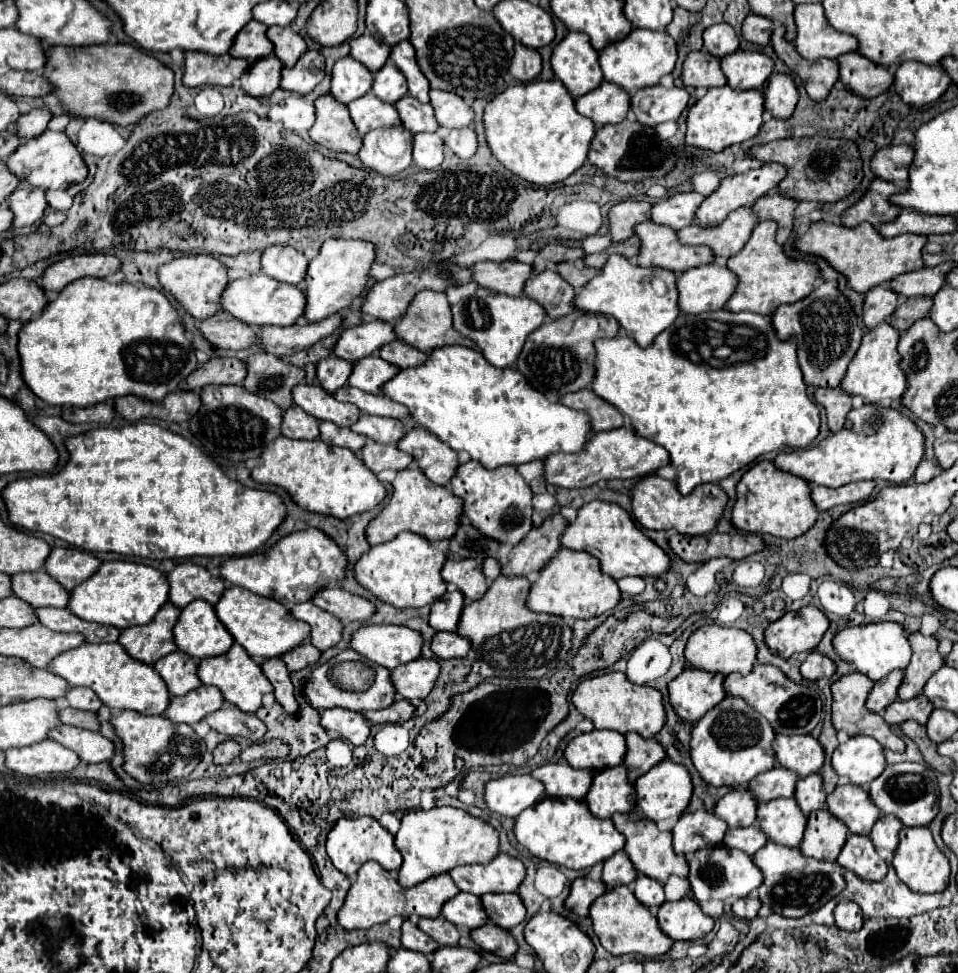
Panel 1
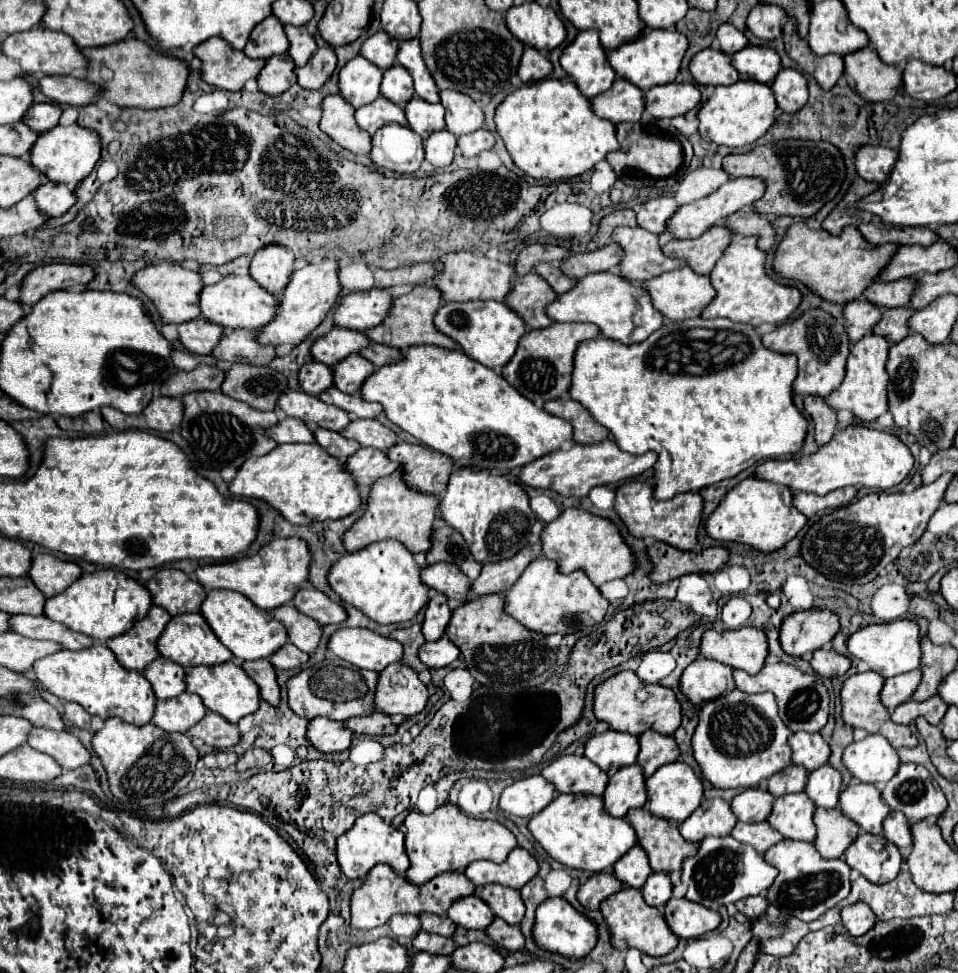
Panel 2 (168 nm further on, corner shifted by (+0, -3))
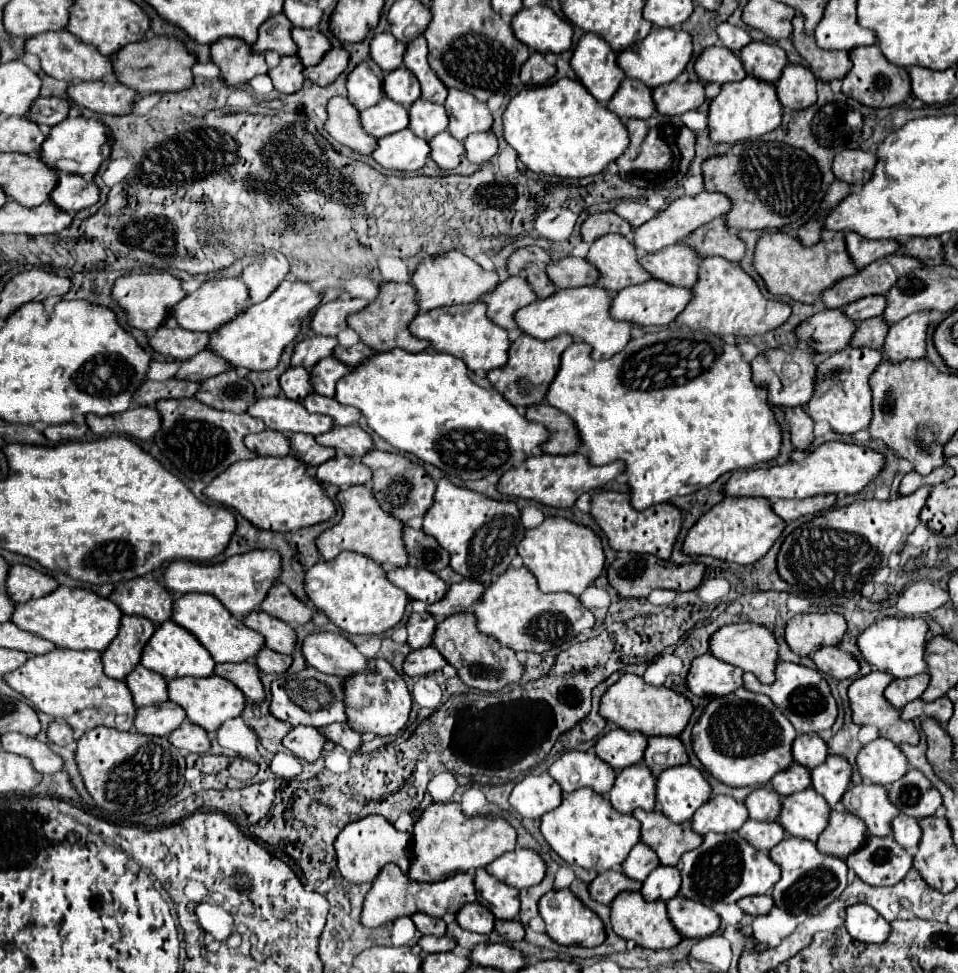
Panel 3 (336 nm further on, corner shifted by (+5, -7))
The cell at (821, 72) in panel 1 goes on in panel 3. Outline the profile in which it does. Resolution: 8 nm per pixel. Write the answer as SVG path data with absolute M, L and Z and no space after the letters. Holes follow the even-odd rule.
M794 16L792 20L794 32L792 32L792 44L796 52L808 62L808 68L820 82L830 82L830 80L842 80L848 70L850 70L850 60L848 52L832 52L832 50L822 50L816 46L812 36L804 34L804 20L802 16Z

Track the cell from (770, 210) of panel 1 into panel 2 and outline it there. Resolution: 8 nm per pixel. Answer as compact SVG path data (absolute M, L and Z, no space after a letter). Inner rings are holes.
M743 208L743 210L727 216L727 220L723 220L723 226L731 234L755 236L757 238L757 248L761 248L761 250L769 250L773 246L775 230L771 228L771 224L765 216L759 216L757 212L751 212L751 208Z

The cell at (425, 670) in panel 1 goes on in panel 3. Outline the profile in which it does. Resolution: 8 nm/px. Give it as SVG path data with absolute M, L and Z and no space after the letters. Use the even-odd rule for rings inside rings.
M380 658L370 660L368 670L346 678L346 714L348 724L358 732L374 732L378 736L388 736L400 732L412 710L412 696L406 688L404 678Z

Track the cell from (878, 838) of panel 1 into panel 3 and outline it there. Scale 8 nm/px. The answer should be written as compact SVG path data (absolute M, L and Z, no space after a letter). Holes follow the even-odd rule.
M898 814L892 820L892 836L894 836L894 840L898 840L898 844L902 844L902 848L906 848L906 850L916 848L920 842L918 820L910 818L906 814Z

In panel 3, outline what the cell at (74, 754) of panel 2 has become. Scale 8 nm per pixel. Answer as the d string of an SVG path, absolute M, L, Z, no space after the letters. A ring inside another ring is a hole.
M8 732L2 736L2 748L12 754L20 754L32 760L34 768L40 774L56 774L64 770L64 760L50 750L48 744L40 742L38 738L22 736L18 732Z

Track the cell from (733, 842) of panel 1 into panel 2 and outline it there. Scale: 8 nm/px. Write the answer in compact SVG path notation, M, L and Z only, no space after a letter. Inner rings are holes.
M737 822L731 836L735 836L739 842L751 844L753 848L757 848L759 854L765 854L767 848L771 848L773 844L783 840L783 836L777 830L773 830L767 822L757 822L757 824Z

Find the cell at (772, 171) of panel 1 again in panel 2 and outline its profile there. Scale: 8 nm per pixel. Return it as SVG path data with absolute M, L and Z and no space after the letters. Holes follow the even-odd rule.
M733 178L727 180L719 190L715 190L713 194L683 204L677 208L677 212L671 216L671 220L667 220L667 228L665 232L671 234L677 240L685 240L685 238L699 238L703 232L707 232L707 228L719 224L719 220L725 220L727 216L731 216L733 212L753 204L755 200L759 200L759 196L763 196L763 182L755 180L755 178Z

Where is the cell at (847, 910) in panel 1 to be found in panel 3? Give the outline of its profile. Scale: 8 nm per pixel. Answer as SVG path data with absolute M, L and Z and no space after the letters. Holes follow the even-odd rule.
M852 904L846 908L844 926L848 934L858 942L884 942L890 932L890 924L868 904Z

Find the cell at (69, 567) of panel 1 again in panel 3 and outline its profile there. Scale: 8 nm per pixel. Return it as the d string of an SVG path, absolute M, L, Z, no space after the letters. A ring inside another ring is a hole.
M26 564L12 566L8 580L6 580L6 590L8 590L10 598L18 604L24 604L34 598L42 598L42 596L54 592L56 588L58 588L58 582L50 574L40 572Z

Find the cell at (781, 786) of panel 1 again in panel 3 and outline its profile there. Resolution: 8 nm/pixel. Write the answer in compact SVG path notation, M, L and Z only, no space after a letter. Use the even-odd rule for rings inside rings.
M792 762L786 770L778 772L772 780L770 780L772 788L780 794L780 796L788 796L794 792L800 792L804 788L810 786L810 772L808 768L804 768L798 762Z

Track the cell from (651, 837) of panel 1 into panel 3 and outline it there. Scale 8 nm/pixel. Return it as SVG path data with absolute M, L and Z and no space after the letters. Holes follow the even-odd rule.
M634 810L632 816L642 826L642 842L658 854L662 866L676 866L684 852L696 850L702 844L702 836L692 832L690 822L674 824L658 810Z

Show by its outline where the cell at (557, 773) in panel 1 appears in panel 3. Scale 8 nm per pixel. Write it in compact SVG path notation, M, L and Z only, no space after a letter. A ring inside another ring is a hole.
M592 750L564 752L550 768L548 774L560 784L562 792L574 792L578 788L592 788L600 796L606 796L614 784L614 770L604 764Z

